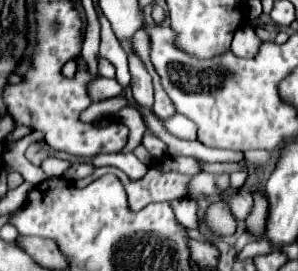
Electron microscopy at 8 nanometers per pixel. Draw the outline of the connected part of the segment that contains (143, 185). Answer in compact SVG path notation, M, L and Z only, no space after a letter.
M158 159L152 165L148 165L148 171L142 179L130 179L124 175L124 171L116 167L108 167L108 173L118 175L122 181L126 193L128 193L128 205L134 211L140 211L148 203L154 201L174 201L174 199L186 199L188 187L190 187L190 175L178 173L178 171L164 171L164 161Z

